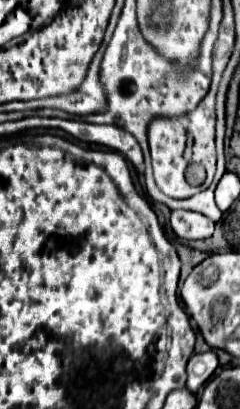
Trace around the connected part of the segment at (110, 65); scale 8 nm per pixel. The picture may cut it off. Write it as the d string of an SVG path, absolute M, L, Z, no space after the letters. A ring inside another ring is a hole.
M210 19L210 29L202 41L200 47L200 61L194 69L194 73L190 75L180 75L178 71L172 71L172 63L166 61L164 57L160 57L154 49L150 49L148 43L136 43L134 51L128 55L128 59L120 59L120 35L112 35L110 45L106 47L104 59L102 59L102 67L100 67L100 79L102 79L102 87L106 93L106 109L94 115L60 115L62 119L86 119L88 123L112 123L118 125L126 131L130 131L140 147L144 156L145 163L145 187L146 192L153 202L164 203L170 209L188 209L188 211L198 211L206 217L210 217L212 221L220 221L222 213L214 203L212 193L206 191L206 195L196 195L184 201L176 201L166 197L160 189L158 189L152 169L152 162L148 144L148 123L156 117L156 115L166 115L166 117L180 117L180 115L188 115L192 113L192 109L198 107L200 99L204 97L204 93L208 93L210 83L212 83L212 57L208 57L208 49L214 49L214 43L218 39L218 29L220 23L216 23L214 19ZM124 63L136 63L136 75L132 75L132 79L124 79L124 75L120 75L120 71L132 71L132 67L124 67Z

